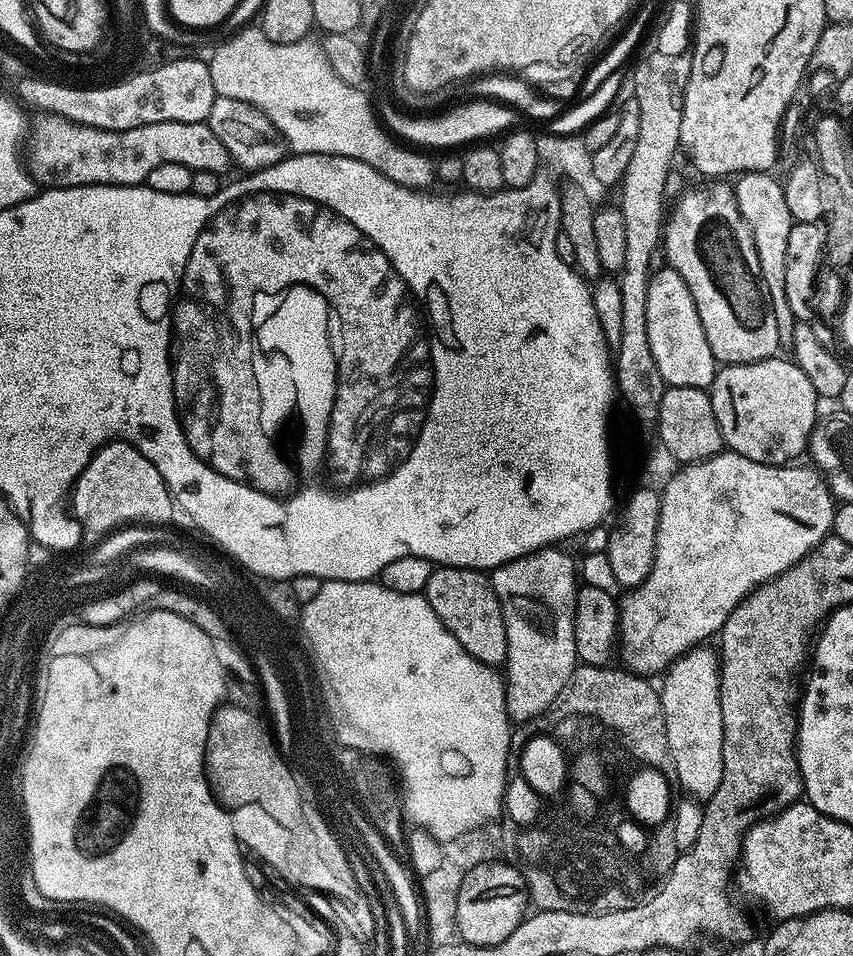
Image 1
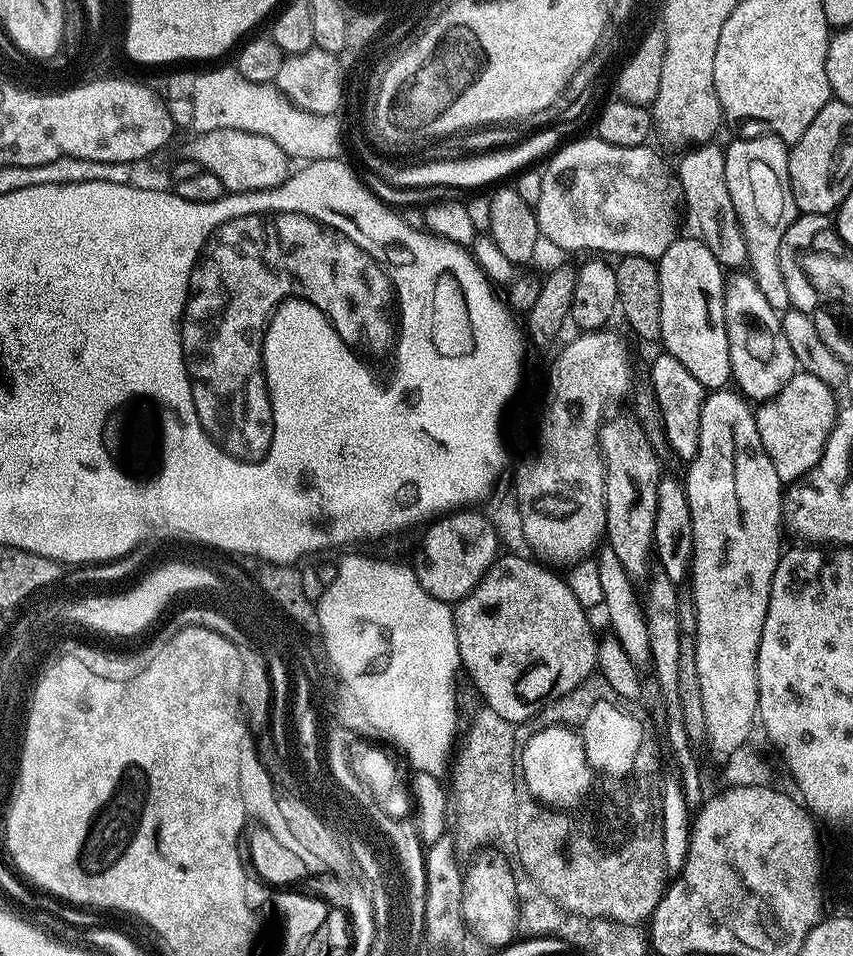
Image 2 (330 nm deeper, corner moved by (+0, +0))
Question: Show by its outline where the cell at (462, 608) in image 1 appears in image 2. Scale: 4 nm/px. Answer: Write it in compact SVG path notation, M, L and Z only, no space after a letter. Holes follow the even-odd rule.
M524 554L501 555L476 583L474 590L463 596L454 608L463 669L468 670L486 707L514 726L530 719L564 694L569 694L598 668L598 636L592 633L589 613L579 604L563 575L555 576L550 569L527 558Z

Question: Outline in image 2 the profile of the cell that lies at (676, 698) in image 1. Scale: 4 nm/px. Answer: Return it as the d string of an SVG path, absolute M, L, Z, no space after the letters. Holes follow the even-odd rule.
M712 390L704 397L702 418L700 419L700 437L698 438L698 454L687 465L688 501L690 502L690 518L692 519L692 566L690 569L690 585L692 584L691 603L696 606L696 645L698 646L698 682L702 685L702 708L706 710L707 741L722 756L727 756L736 748L740 748L752 734L752 726L758 716L760 695L758 694L758 646L762 642L762 626L766 622L766 610L770 606L770 586L774 582L774 570L782 555L780 548L780 523L786 520L786 488L780 483L778 470L774 470L774 462L770 454L762 446L762 438L758 438L756 413L749 401L739 391Z

